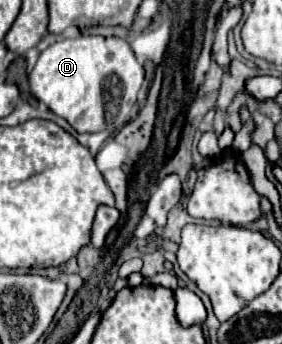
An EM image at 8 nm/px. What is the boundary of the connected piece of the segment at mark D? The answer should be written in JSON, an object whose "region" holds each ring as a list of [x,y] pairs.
{"region":[[[63,38],[41,52],[35,68],[29,74],[29,86],[37,100],[45,102],[53,114],[65,118],[79,134],[101,132],[109,128],[103,100],[103,84],[107,76],[117,76],[119,82],[125,84],[123,98],[127,104],[137,102],[137,92],[145,80],[145,68],[141,62],[137,62],[131,46],[123,38]]]}

